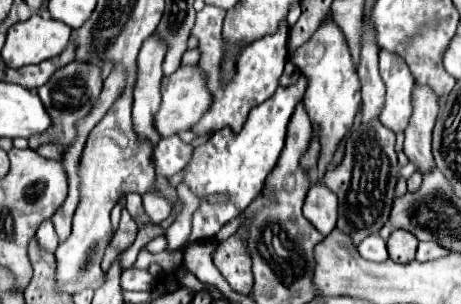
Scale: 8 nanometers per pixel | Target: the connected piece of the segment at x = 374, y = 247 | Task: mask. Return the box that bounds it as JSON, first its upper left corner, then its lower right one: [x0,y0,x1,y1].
[358,234,388,262]

